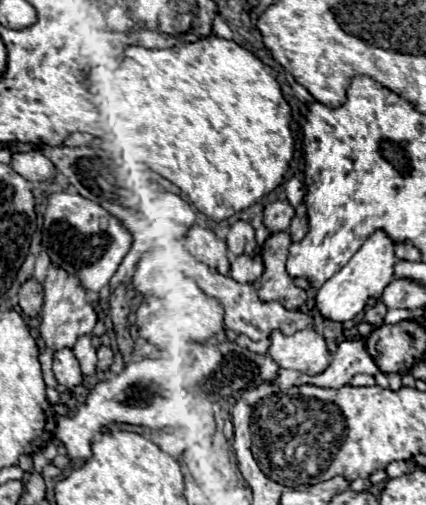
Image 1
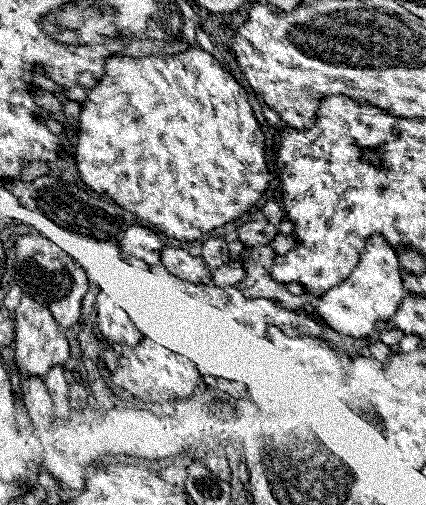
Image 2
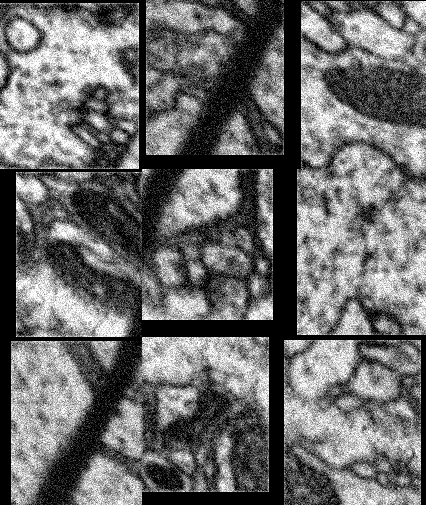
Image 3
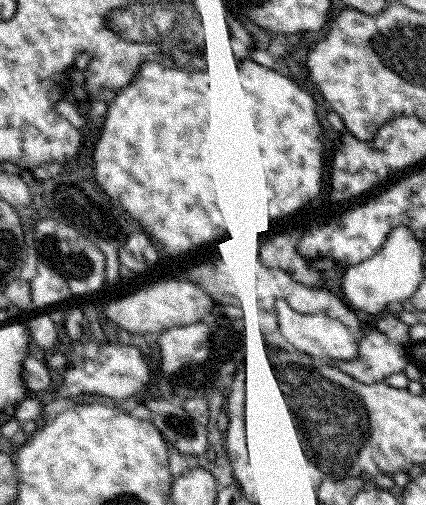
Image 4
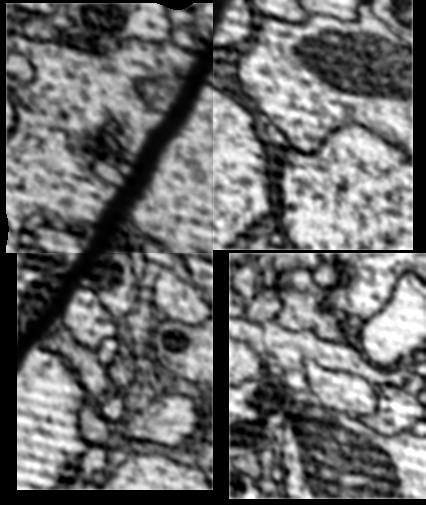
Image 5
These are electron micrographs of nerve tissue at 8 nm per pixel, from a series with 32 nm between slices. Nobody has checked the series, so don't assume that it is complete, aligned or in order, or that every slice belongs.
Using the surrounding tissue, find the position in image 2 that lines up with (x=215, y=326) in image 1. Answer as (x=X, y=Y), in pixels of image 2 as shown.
(x=194, y=380)

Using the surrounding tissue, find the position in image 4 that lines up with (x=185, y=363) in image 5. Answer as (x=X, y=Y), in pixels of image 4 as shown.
(x=125, y=314)

